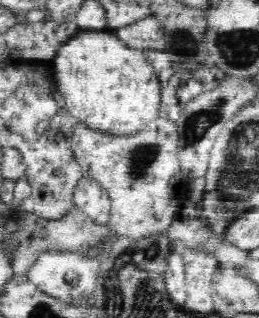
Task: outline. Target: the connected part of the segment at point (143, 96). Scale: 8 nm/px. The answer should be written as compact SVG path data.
M109 30L94 33L80 32L58 51L56 57L51 61L49 70L55 89L64 96L70 122L82 123L106 135L139 136L142 130L149 128L154 119L160 117L162 87L159 77L148 64L146 55L123 46L111 36Z

